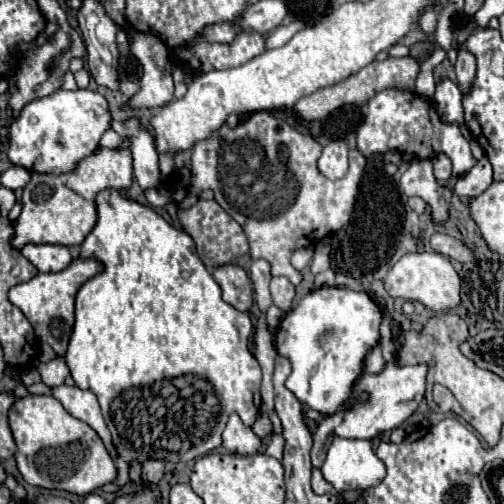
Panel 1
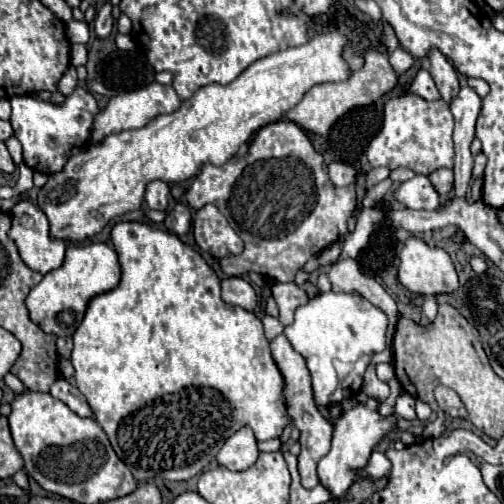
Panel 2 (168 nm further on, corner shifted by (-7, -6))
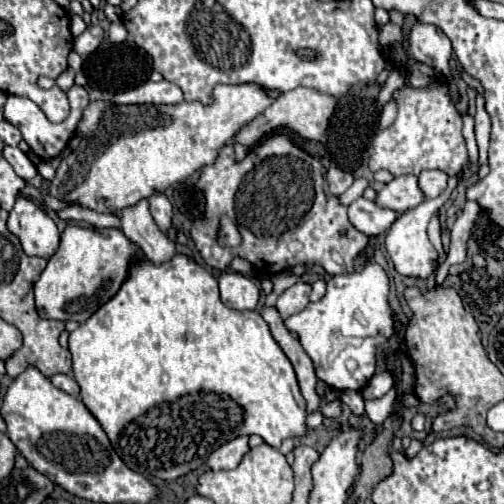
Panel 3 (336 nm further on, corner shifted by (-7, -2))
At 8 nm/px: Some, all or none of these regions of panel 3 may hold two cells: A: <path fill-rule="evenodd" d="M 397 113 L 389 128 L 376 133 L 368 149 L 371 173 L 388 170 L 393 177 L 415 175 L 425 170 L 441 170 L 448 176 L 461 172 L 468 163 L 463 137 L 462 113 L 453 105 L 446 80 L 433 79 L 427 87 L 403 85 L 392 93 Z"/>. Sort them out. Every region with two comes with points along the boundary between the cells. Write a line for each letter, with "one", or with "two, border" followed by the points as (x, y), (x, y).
A: one

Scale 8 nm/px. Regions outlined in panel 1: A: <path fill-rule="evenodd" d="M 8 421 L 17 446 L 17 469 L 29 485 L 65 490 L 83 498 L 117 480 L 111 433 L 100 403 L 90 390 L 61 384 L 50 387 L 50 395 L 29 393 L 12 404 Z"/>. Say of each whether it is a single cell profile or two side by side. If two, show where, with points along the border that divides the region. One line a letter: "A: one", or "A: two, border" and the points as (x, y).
A: two, border (50, 395), (74, 417), (85, 421), (113, 457)

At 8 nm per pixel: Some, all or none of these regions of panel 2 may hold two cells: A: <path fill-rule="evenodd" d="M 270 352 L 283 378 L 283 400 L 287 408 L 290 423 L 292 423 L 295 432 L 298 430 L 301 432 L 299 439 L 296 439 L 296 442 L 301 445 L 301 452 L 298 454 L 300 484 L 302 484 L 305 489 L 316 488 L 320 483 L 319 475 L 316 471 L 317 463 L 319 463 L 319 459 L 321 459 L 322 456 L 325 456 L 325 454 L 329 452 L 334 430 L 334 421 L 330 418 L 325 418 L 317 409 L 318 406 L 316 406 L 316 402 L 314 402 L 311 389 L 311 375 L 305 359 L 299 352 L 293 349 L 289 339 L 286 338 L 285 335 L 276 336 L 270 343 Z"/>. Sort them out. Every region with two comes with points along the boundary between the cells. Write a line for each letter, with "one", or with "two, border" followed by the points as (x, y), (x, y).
A: one

